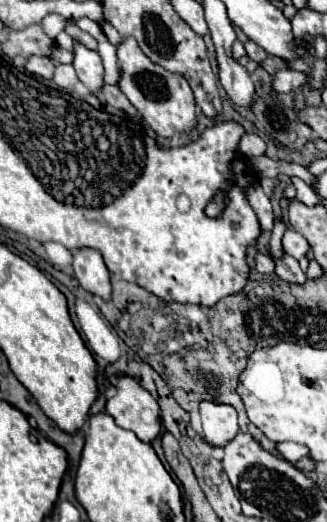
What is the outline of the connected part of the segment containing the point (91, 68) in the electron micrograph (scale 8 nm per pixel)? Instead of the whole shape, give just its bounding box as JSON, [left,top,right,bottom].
[74,43,104,93]

